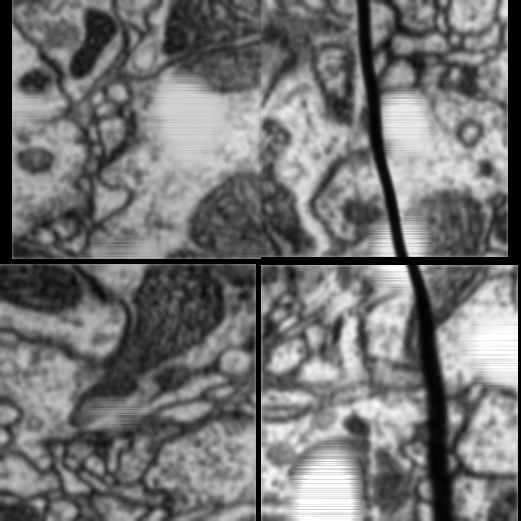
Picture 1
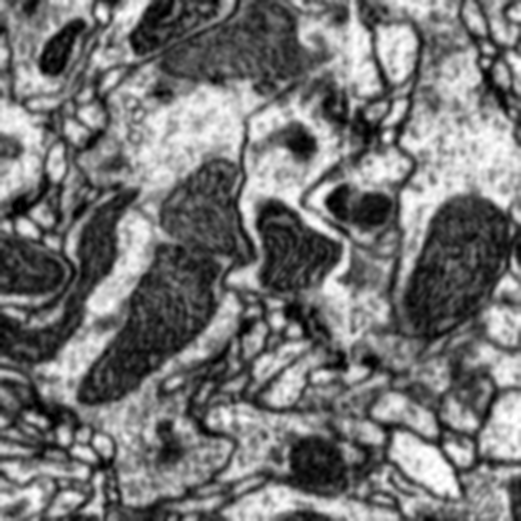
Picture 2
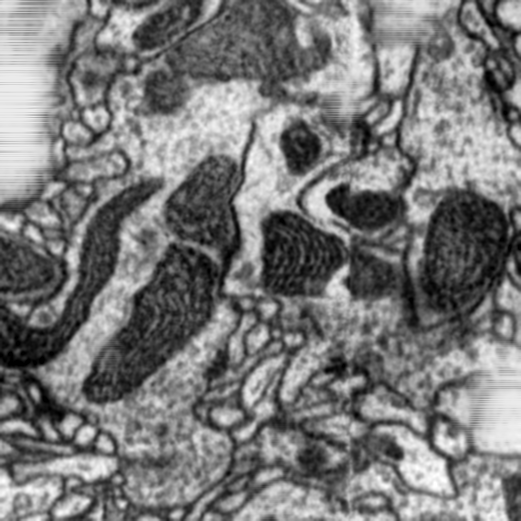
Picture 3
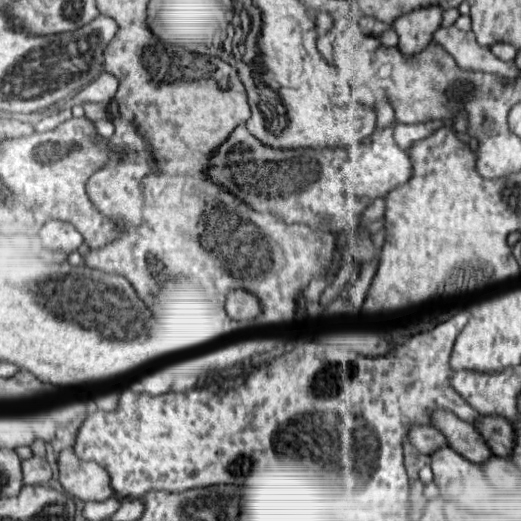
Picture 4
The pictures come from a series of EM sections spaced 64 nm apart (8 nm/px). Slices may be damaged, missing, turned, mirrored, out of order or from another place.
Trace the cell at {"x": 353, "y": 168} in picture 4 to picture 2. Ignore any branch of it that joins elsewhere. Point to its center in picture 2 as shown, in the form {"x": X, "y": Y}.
{"x": 361, "y": 196}

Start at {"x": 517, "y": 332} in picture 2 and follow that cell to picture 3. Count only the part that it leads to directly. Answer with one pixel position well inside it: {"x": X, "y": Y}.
{"x": 505, "y": 328}

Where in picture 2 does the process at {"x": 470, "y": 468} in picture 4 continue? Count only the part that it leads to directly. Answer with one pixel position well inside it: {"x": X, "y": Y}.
{"x": 422, "y": 463}

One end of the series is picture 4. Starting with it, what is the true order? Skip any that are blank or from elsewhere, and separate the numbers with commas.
4, 1, 2, 3

